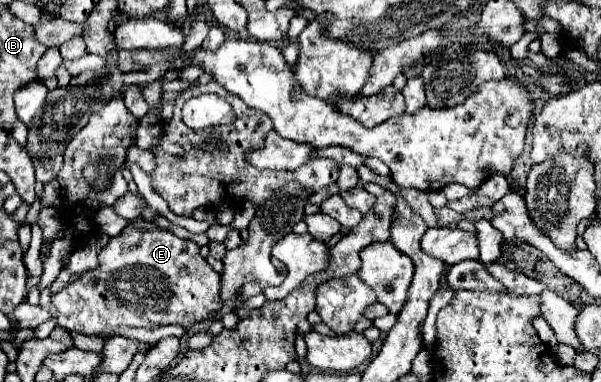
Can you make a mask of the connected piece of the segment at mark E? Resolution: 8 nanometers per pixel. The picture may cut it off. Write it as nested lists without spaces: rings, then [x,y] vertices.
[[[125,227],[119,237],[111,237],[111,241],[99,251],[97,259],[99,265],[95,269],[81,273],[77,281],[67,283],[59,293],[51,295],[51,305],[57,309],[57,325],[67,331],[111,337],[113,331],[123,325],[155,329],[173,323],[189,329],[221,309],[221,303],[217,303],[219,273],[215,273],[199,255],[199,245],[195,241],[179,239],[171,231],[141,231]]]

